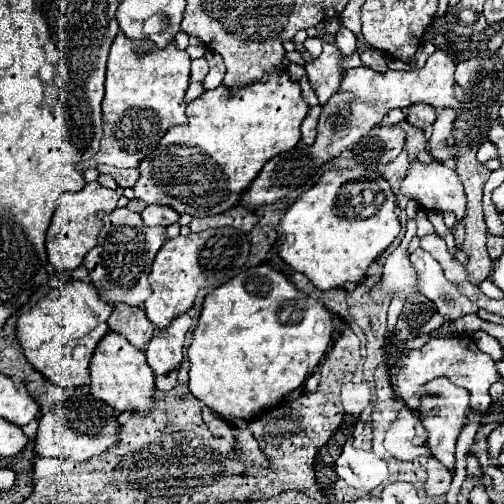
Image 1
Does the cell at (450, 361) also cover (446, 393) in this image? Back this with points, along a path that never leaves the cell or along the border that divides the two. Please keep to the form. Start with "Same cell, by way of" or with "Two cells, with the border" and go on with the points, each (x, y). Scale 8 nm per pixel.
Two cells, with the border (414, 411), (419, 407), (420, 399), (424, 395), (422, 391), (424, 385), (441, 376), (446, 376), (453, 384), (469, 391), (470, 407), (472, 409)

